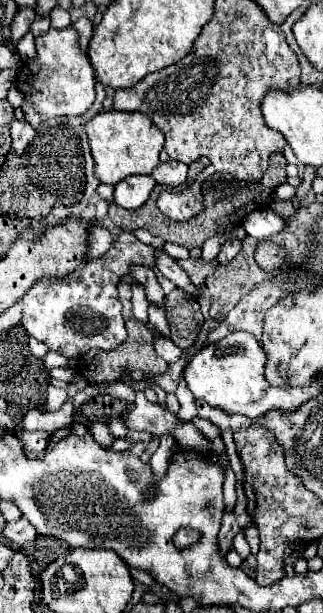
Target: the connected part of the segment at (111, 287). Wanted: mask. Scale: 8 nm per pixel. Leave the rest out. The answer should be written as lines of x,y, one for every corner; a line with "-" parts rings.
132,232
116,234
112,248
104,256
86,262
64,278
38,280
22,298
22,326
32,338
48,344
50,350
66,358
80,358
92,348
118,348
128,338
118,300
118,284
134,264
152,268
156,264
156,248
142,244

